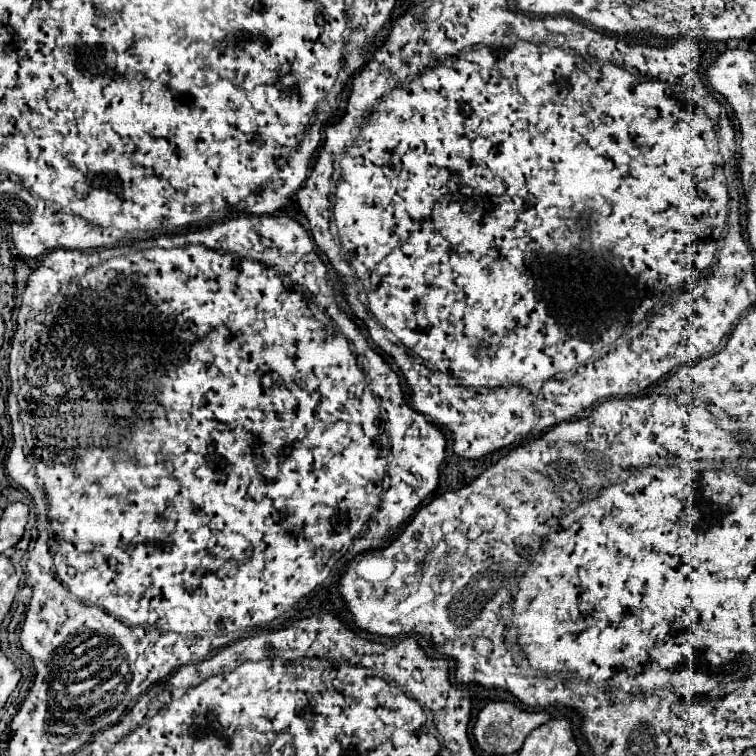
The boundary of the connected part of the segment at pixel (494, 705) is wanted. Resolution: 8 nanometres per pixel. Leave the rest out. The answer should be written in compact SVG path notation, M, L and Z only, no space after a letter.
M490 701L480 713L478 713L478 721L474 725L474 737L476 743L482 751L486 753L496 753L496 755L508 755L514 753L522 747L524 739L528 737L528 733L536 727L540 727L544 721L550 719L548 711L524 711L520 707L516 707L512 701Z

